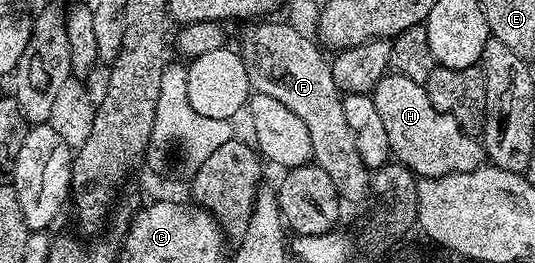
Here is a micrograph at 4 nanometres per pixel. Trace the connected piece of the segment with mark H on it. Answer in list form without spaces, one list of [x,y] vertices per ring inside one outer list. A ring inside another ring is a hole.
[[[395,70],[389,71],[370,95],[374,106],[378,106],[378,115],[386,125],[393,157],[416,173],[417,177],[431,178],[448,176],[451,172],[469,172],[485,163],[483,143],[467,136],[461,121],[449,112],[438,111],[434,102],[430,102],[427,87],[414,82],[414,78],[406,78]]]

